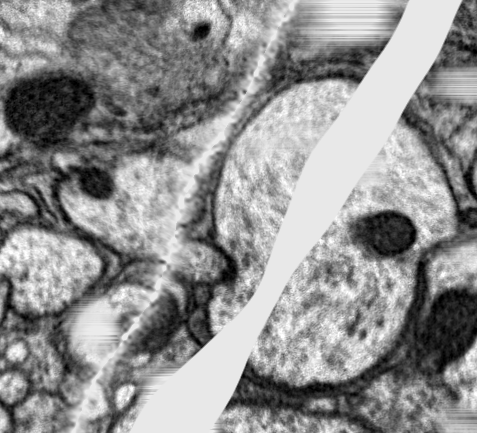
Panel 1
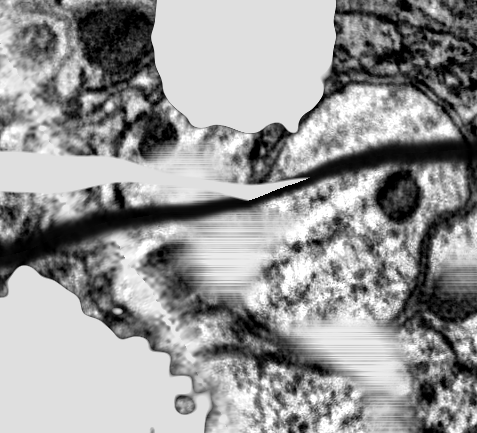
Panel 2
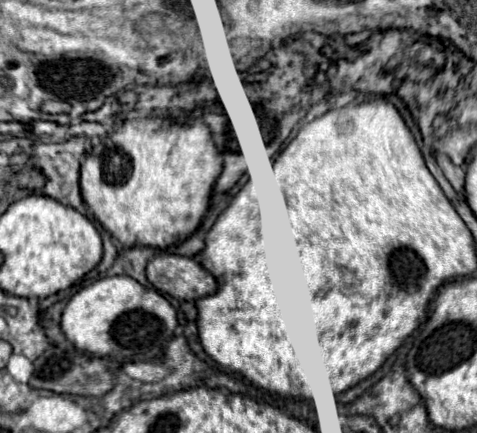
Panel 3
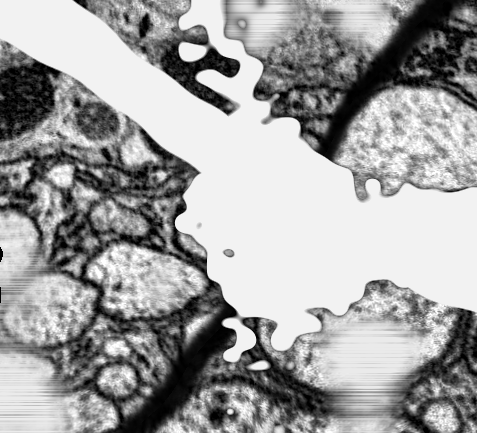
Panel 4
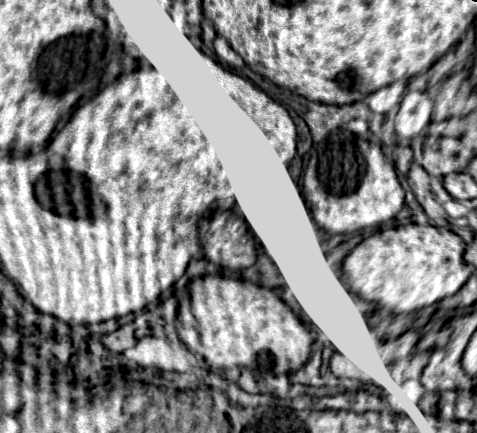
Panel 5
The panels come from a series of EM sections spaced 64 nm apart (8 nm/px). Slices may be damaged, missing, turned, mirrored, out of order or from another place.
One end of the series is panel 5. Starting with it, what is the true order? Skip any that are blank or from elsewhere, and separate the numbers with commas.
5, 1, 4, 2, 3

